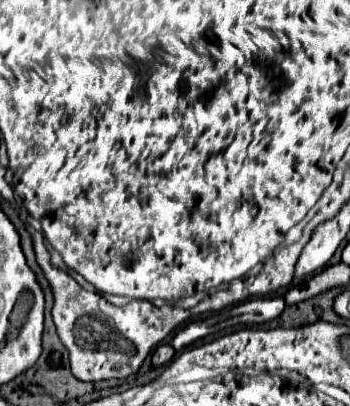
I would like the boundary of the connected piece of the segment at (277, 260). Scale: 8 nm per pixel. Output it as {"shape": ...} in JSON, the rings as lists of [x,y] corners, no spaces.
{"shape":[[[319,202],[321,208],[319,208],[319,214],[307,224],[305,228],[305,234],[301,236],[301,240],[291,246],[291,248],[285,248],[281,250],[279,254],[275,254],[273,258],[269,258],[269,262],[263,264],[263,270],[261,274],[249,282],[249,284],[237,284],[237,290],[219,290],[217,292],[217,308],[215,310],[221,310],[225,306],[229,306],[231,302],[241,302],[241,300],[247,300],[249,296],[267,296],[271,292],[277,292],[279,288],[287,286],[291,280],[293,280],[293,268],[295,268],[295,262],[301,254],[301,248],[307,244],[307,240],[311,238],[311,232],[315,226],[319,226],[321,222],[329,220],[333,216],[333,210],[325,212],[325,206],[329,206],[331,202]]]}

